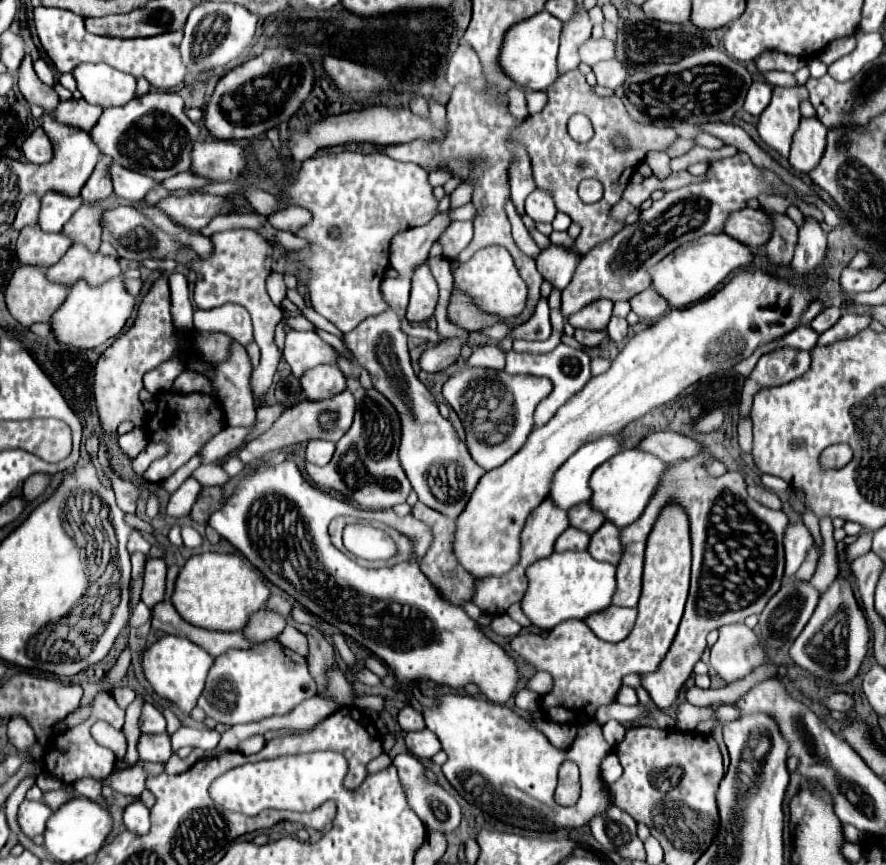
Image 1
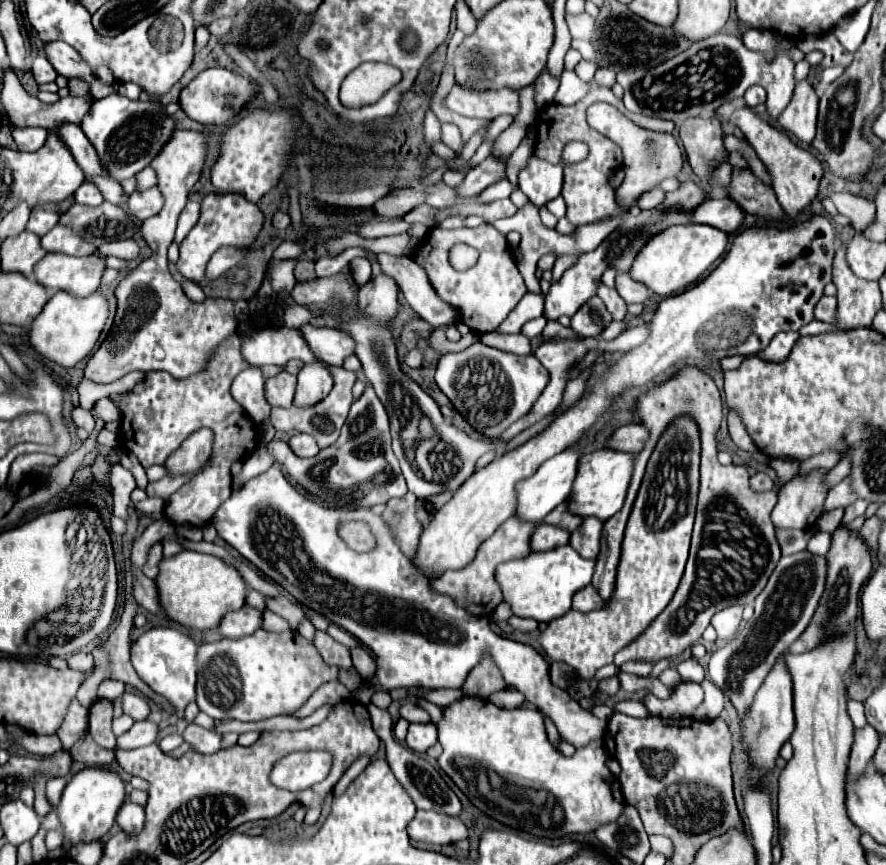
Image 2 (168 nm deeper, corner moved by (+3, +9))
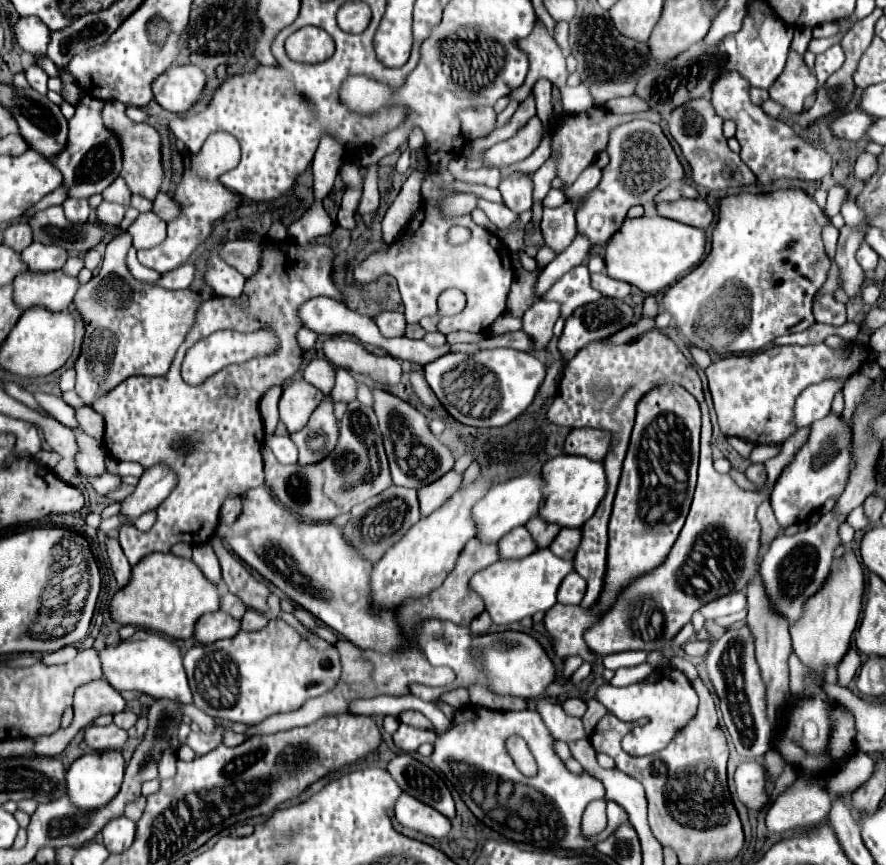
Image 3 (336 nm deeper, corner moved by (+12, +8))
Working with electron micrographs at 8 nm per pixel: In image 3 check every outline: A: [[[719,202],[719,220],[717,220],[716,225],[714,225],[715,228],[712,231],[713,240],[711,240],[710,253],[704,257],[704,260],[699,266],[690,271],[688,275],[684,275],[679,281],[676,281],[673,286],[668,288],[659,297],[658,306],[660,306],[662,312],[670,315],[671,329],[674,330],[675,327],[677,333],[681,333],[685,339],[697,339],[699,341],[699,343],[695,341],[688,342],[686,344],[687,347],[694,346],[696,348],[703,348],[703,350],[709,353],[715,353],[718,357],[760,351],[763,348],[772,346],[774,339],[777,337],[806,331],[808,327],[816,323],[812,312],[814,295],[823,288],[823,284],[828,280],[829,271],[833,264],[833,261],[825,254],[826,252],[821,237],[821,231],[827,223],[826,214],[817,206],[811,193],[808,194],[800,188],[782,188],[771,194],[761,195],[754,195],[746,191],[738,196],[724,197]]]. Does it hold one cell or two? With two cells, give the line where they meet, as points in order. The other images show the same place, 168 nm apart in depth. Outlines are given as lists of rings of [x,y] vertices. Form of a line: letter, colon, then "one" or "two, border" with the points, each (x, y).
A: one

